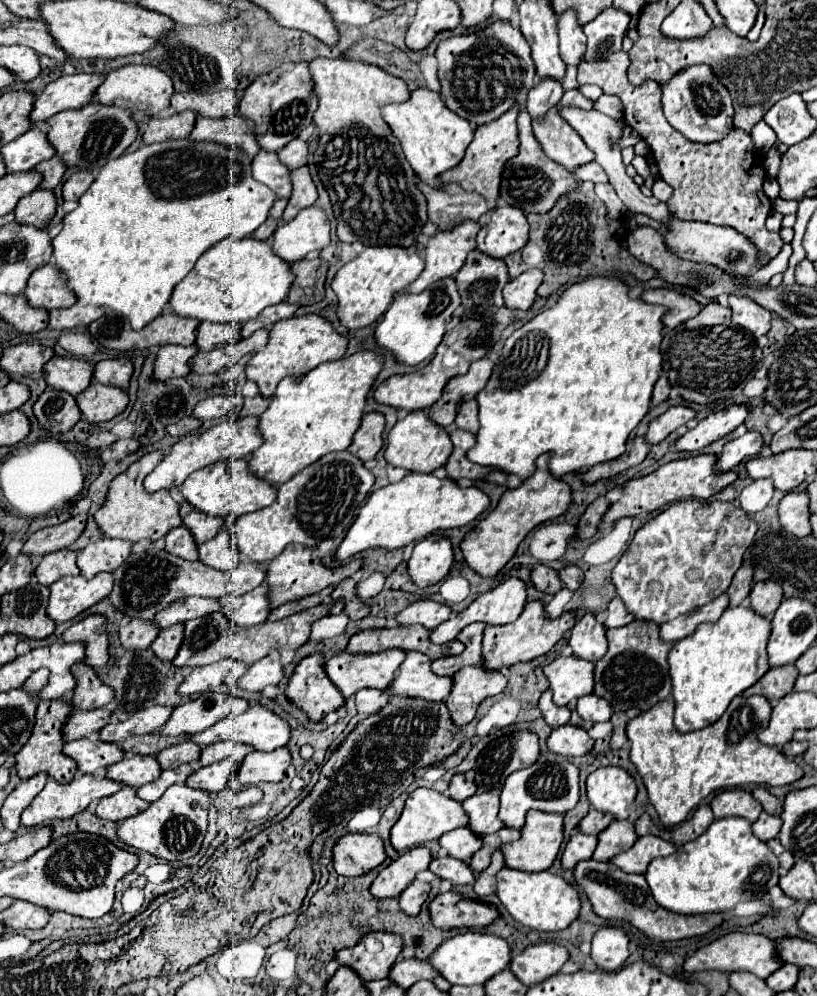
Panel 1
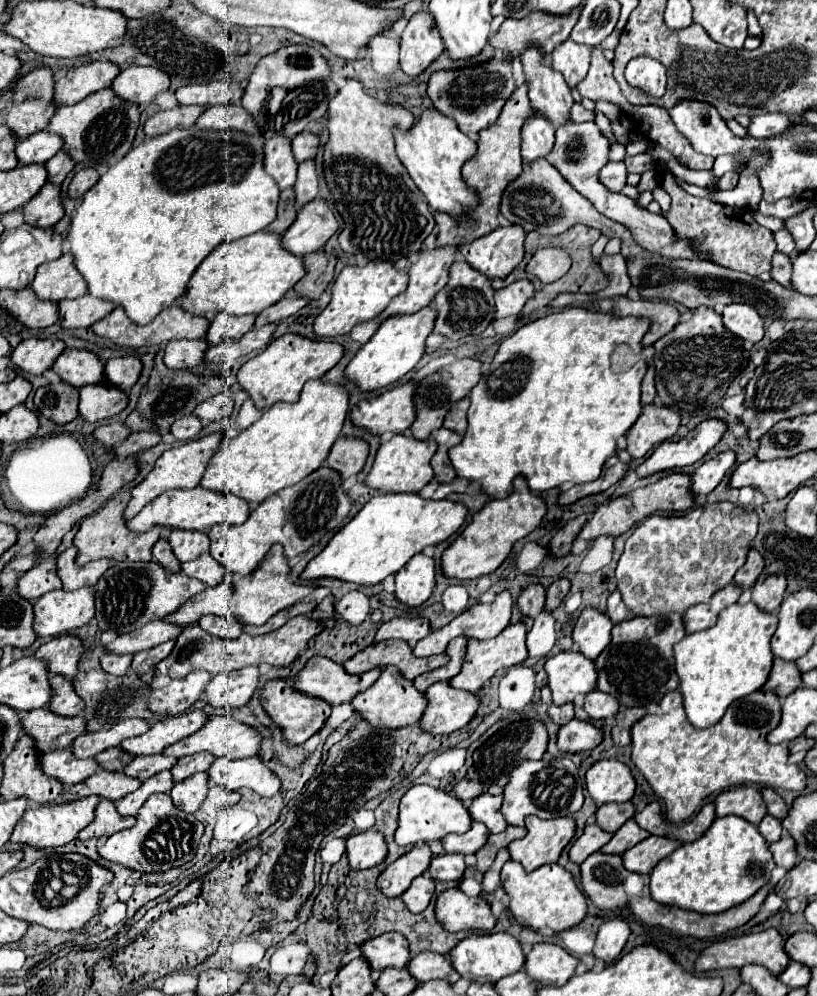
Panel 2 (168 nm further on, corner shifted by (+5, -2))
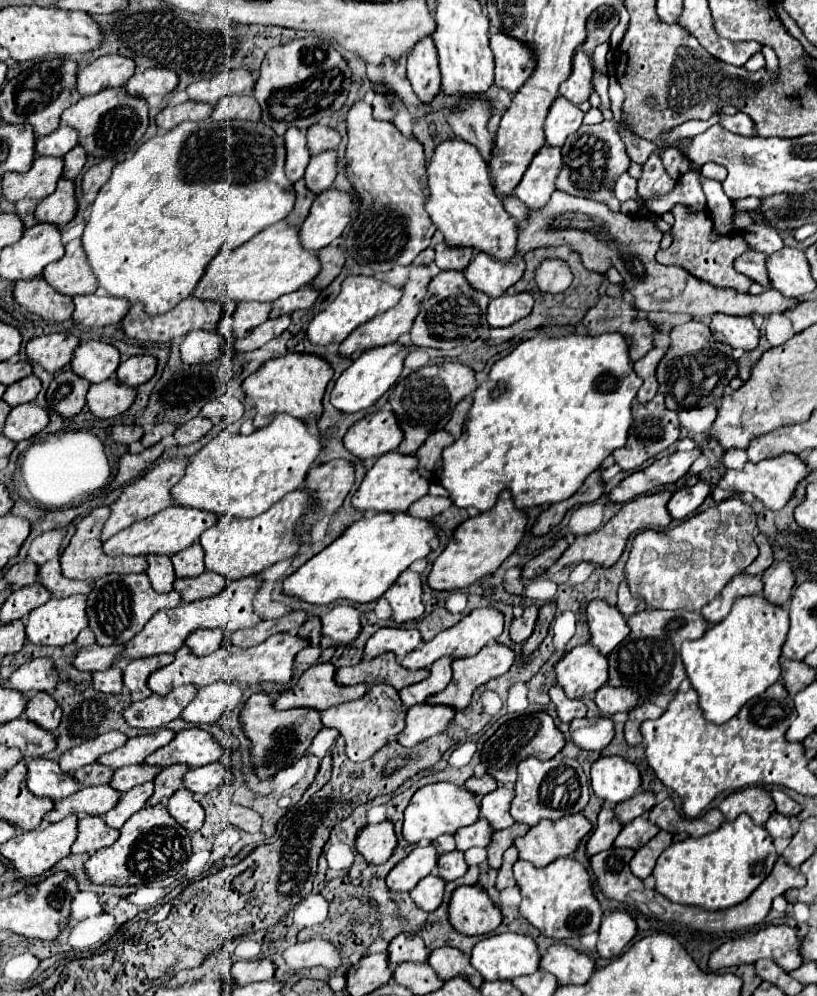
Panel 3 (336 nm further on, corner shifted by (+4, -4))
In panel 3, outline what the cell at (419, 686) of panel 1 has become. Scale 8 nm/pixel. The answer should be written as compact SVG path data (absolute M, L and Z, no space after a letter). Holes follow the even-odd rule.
M374 684L368 688L364 698L328 708L320 714L320 720L322 720L324 728L336 728L338 730L338 734L344 738L346 756L352 762L364 762L364 760L372 758L374 752L380 750L388 742L388 738L394 738L402 732L404 716L406 716L406 710L402 708L398 692L392 686Z

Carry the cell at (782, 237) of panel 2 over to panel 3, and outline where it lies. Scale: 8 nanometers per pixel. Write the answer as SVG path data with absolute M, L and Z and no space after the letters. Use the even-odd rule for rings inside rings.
M750 224L742 230L742 236L746 236L746 242L750 244L750 250L758 250L764 254L770 254L774 250L784 248L784 240L774 228L768 228L764 224Z

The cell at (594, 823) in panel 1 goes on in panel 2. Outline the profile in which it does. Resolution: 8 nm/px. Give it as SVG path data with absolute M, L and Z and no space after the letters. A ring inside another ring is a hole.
M631 802L603 804L595 812L595 822L597 822L597 826L603 826L609 834L613 834L625 824L625 820L633 818L633 814L635 814L635 808Z

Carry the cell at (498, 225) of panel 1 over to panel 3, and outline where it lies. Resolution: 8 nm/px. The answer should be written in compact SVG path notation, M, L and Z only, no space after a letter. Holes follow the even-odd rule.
M480 252L464 270L464 276L474 290L480 290L490 298L498 298L506 294L506 290L522 278L525 267L524 258L519 254L508 262L508 260L494 260Z

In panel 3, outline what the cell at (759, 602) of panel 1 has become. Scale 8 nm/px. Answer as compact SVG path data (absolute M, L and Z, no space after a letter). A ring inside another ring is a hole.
M786 560L774 562L766 572L764 572L764 598L772 604L786 606L790 602L794 588L794 570Z

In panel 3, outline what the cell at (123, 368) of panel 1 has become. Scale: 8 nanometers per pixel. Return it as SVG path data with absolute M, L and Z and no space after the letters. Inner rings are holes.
M130 356L120 364L116 378L124 384L130 384L132 388L138 388L156 374L156 366L158 360L154 356Z

